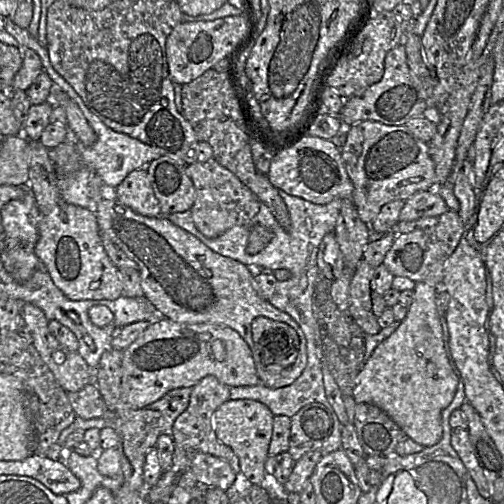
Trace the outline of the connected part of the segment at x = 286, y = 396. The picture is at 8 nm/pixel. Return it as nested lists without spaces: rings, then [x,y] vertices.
[[[300,337],[299,353],[307,352],[307,364],[302,374],[292,384],[282,388],[269,388],[261,383],[253,386],[236,386],[230,388],[230,399],[252,399],[265,404],[273,413],[274,416],[284,415],[288,417],[294,416],[302,407],[310,403],[321,403],[328,411],[333,409],[329,404],[322,372],[322,360],[314,353],[314,348],[307,348],[306,338]]]

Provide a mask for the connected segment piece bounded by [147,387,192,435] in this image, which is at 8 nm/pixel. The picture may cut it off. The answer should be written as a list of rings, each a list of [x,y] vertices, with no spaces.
[[[192,387],[175,388],[167,392],[162,398],[150,404],[147,408],[161,412],[164,425],[161,434],[172,435],[173,425],[188,407]]]

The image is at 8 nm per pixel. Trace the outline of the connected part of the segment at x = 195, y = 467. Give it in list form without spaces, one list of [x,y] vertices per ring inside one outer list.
[[[197,452],[191,455],[192,470],[202,486],[228,490],[236,481],[237,473],[230,464],[216,456]]]

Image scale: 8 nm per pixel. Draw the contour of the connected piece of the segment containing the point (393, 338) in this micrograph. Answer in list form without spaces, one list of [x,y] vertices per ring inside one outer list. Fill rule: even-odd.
[[[416,283],[414,298],[405,319],[388,338],[382,341],[365,361],[357,376],[353,398],[356,403],[369,403],[384,411],[413,441],[424,446],[436,445],[442,438],[442,411],[453,401],[458,379],[452,370],[444,347],[443,330],[436,307],[437,288]]]

